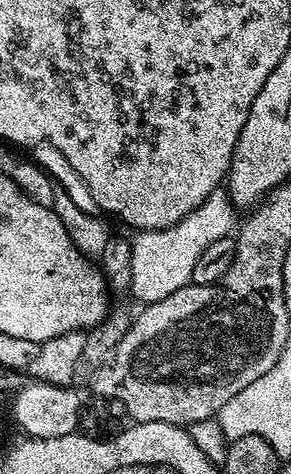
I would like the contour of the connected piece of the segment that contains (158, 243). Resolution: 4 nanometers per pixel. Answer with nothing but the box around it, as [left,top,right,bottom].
[130,192,237,303]

